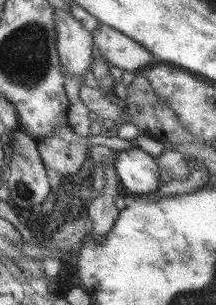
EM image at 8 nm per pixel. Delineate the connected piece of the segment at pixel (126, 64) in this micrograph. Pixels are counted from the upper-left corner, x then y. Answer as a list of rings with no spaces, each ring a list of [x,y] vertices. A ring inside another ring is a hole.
[[[104,23],[92,31],[92,36],[93,45],[110,66],[140,73],[143,67],[157,63],[145,47]]]

